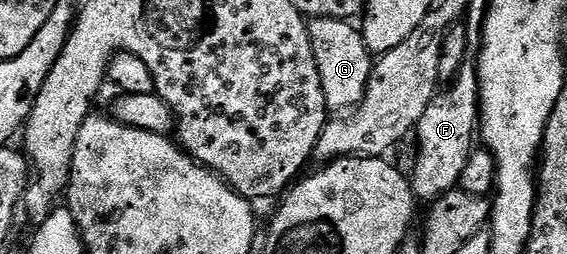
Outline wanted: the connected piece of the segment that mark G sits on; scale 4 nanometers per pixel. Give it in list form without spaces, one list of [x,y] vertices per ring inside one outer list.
[[[317,17],[307,24],[317,73],[321,73],[321,89],[328,108],[335,113],[350,110],[362,101],[373,66],[372,52],[365,45],[362,32],[353,26],[348,20],[331,17]]]

